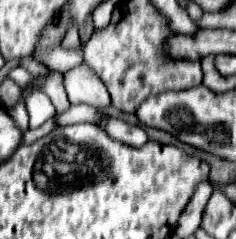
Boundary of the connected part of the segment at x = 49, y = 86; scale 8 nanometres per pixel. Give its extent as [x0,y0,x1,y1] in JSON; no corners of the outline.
[36,72,70,112]

